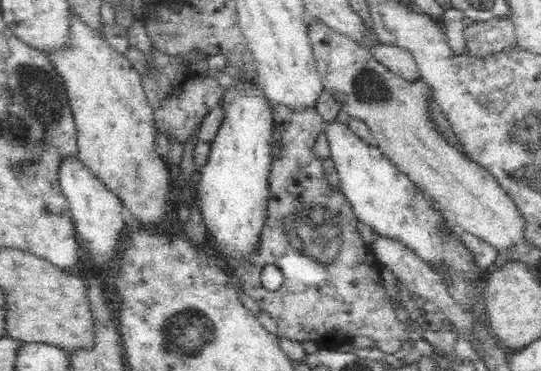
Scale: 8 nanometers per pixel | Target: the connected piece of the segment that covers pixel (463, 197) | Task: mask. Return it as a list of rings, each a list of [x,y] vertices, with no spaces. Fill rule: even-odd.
[[[307,17],[307,37],[315,57],[317,75],[323,79],[323,87],[339,101],[341,111],[363,119],[377,137],[377,147],[383,149],[395,167],[407,173],[411,181],[421,183],[445,211],[453,213],[461,231],[487,241],[497,251],[507,249],[517,241],[523,243],[521,229],[525,221],[499,183],[485,171],[485,167],[465,159],[435,133],[425,113],[429,87],[423,79],[405,81],[397,73],[391,73],[385,65],[375,61],[367,47],[359,45],[347,33],[333,29],[319,17]]]

